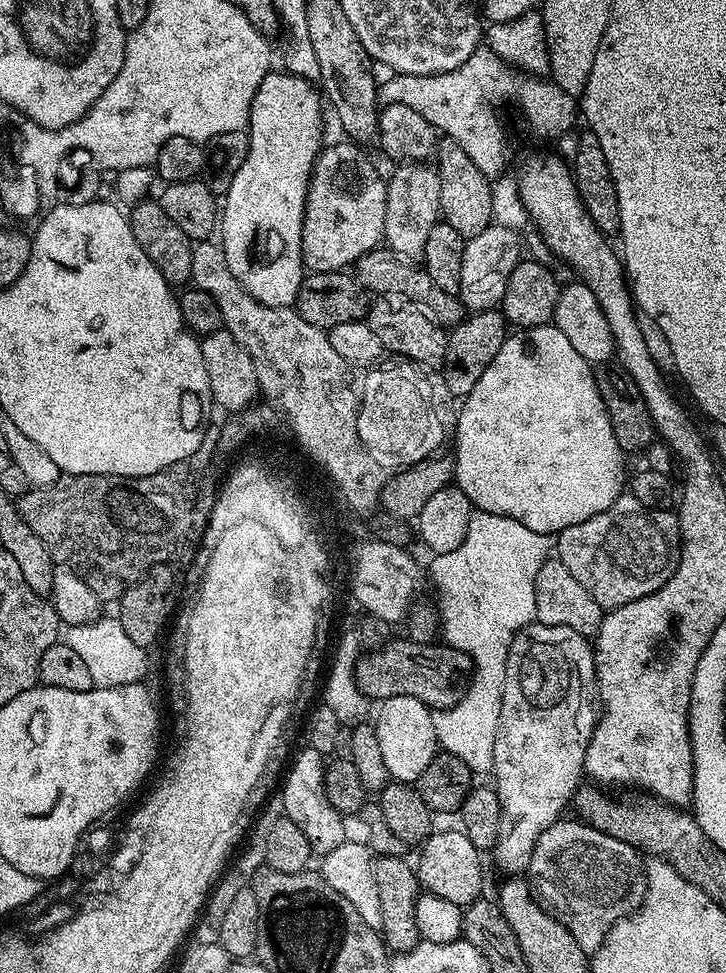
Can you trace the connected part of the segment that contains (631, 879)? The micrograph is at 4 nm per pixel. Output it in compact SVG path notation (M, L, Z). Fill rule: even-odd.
M568 819L557 820L540 835L526 876L536 899L562 922L562 926L566 926L566 930L570 930L570 934L574 934L574 942L578 942L584 952L591 954L600 949L616 923L643 906L644 895L648 893L648 874L645 861L637 849L598 831L587 822Z

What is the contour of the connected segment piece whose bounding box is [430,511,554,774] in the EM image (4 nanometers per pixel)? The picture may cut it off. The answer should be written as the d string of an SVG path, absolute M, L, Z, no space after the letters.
M473 511L470 530L466 530L462 546L458 546L458 550L441 552L431 557L430 584L432 580L433 586L440 591L438 624L442 629L443 643L449 648L462 650L472 660L472 679L464 697L453 708L433 711L434 734L437 745L443 751L462 758L462 762L466 762L474 774L492 772L494 742L502 710L502 690L506 682L506 658L517 632L536 620L534 582L538 578L538 570L542 570L553 552L554 540L551 535L530 530L509 516Z

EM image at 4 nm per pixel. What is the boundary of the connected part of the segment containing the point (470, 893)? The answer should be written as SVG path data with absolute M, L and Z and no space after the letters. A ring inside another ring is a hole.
M462 830L456 832L433 831L432 835L419 845L420 861L415 861L416 876L420 880L421 889L430 894L438 894L438 898L446 898L461 906L469 906L481 899L484 888L484 864L480 861L481 849L470 842L470 838Z

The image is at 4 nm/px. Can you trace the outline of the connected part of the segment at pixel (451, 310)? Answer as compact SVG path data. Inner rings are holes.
M381 246L365 254L356 261L354 276L361 289L369 293L376 292L372 294L377 297L414 301L415 304L419 304L421 308L431 313L445 330L451 329L465 319L466 309L460 303L457 294L446 294L446 290L434 286L434 282L430 282L430 274L426 274L423 267L413 257L398 254L393 248Z

